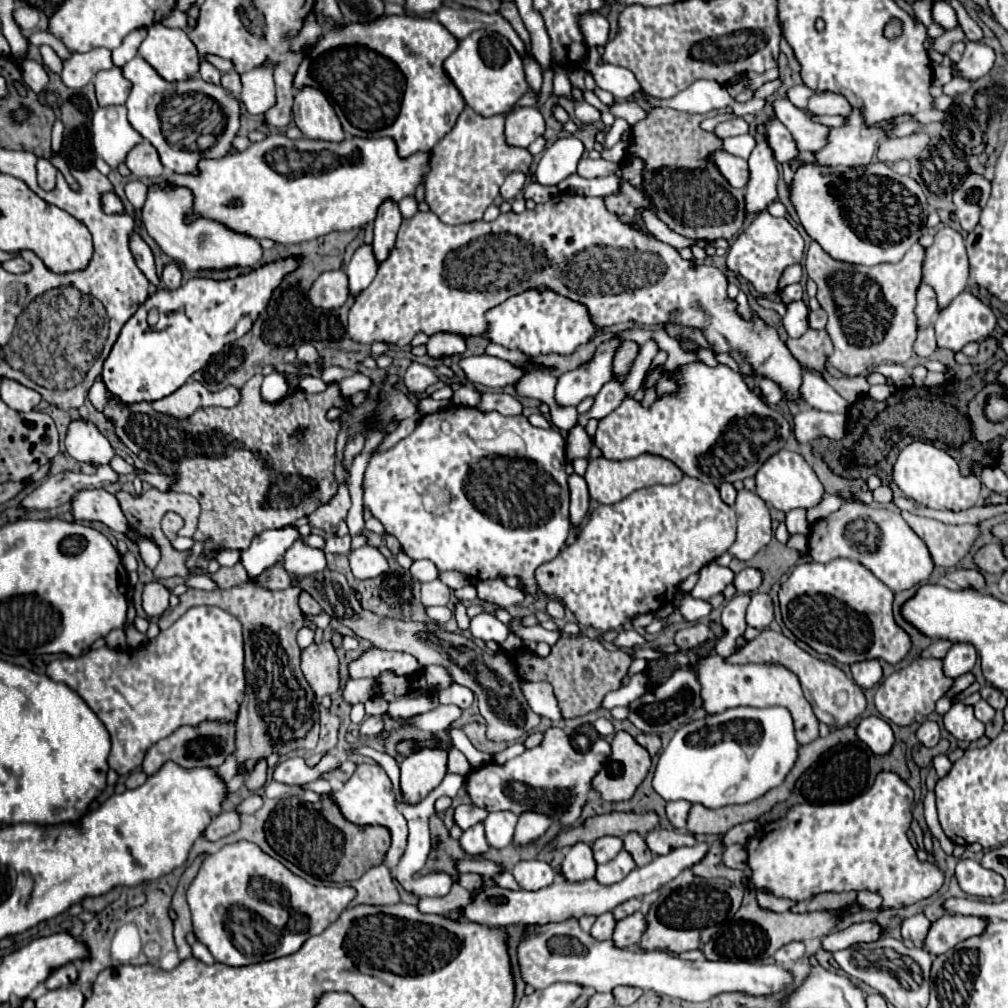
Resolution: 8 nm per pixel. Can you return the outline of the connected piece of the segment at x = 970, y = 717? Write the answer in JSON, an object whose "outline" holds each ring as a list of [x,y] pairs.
{"outline":[[[954,703],[952,709],[944,715],[944,727],[958,741],[972,743],[984,735],[984,723],[974,717],[972,707],[962,703]]]}

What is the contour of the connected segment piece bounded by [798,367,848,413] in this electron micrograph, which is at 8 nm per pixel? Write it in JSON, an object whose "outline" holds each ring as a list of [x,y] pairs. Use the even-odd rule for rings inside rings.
{"outline":[[[802,367],[802,385],[798,389],[798,397],[802,403],[820,409],[820,411],[832,411],[832,413],[846,413],[848,401],[842,399],[826,381],[824,377],[816,375],[808,367]]]}

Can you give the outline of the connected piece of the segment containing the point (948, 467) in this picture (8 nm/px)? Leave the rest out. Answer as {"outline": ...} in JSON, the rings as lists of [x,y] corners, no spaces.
{"outline":[[[914,441],[906,445],[892,469],[892,481],[898,489],[918,505],[926,505],[932,509],[950,509],[950,511],[966,511],[978,503],[980,495],[980,479],[978,477],[962,477],[956,461],[944,451],[934,447],[932,443]]]}

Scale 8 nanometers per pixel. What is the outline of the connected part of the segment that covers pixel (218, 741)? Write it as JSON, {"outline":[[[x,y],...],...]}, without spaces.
{"outline":[[[204,721],[194,727],[186,725],[186,727],[180,727],[178,731],[174,731],[170,737],[154,743],[154,747],[150,747],[150,751],[146,751],[142,769],[146,775],[154,775],[162,767],[162,763],[166,763],[166,761],[174,761],[182,767],[204,767],[204,765],[218,767],[224,761],[224,757],[234,751],[234,745],[236,745],[234,723]]]}

